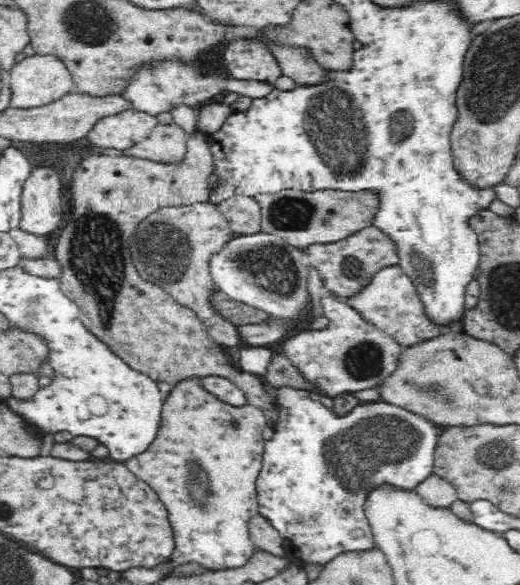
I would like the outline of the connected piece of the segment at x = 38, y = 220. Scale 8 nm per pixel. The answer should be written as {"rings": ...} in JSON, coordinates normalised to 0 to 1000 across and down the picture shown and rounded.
{"rings":[[[69,282],[42,325],[38,391],[69,402],[104,395],[119,374],[119,292],[112,282]]]}

